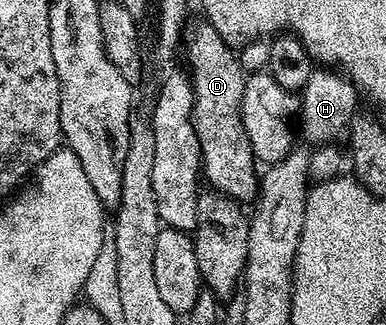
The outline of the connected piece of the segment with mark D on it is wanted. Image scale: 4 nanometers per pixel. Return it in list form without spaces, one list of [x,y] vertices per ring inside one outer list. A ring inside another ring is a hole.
[[[204,17],[188,20],[182,29],[180,42],[183,51],[185,49],[188,74],[193,84],[193,121],[201,146],[200,170],[205,179],[209,178],[208,186],[212,190],[236,201],[256,200],[259,167],[253,158],[251,141],[247,141],[247,129],[243,129],[241,102],[247,75],[242,70],[238,52],[229,47],[219,33],[215,33],[215,25]]]

